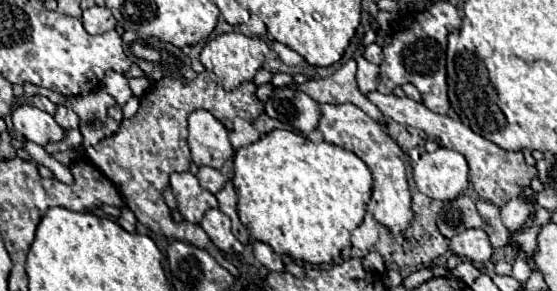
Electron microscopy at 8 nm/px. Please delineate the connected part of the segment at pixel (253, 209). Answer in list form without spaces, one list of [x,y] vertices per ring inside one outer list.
[[[272,130],[258,142],[238,148],[234,154],[234,180],[238,194],[238,216],[250,236],[268,244],[276,254],[286,254],[292,260],[308,264],[332,264],[342,248],[350,246],[350,232],[362,224],[366,204],[372,194],[372,174],[368,166],[340,146],[320,142],[312,144],[302,134],[292,130]]]

